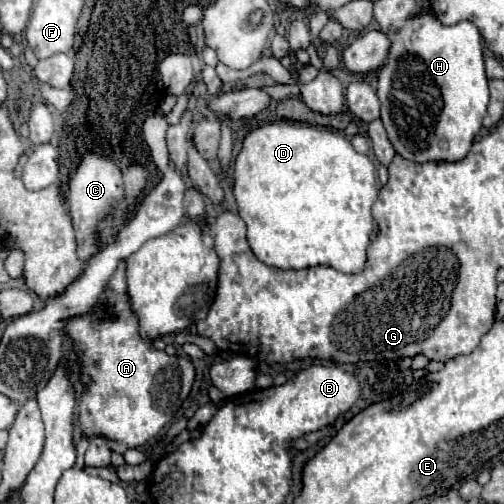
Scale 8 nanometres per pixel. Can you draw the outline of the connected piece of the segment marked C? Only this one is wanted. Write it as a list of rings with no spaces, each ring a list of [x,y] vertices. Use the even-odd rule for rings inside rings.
[[[87,151],[77,169],[69,175],[69,193],[67,193],[67,205],[71,209],[71,217],[73,217],[73,225],[75,225],[75,235],[77,235],[77,243],[79,243],[79,257],[81,259],[89,259],[93,257],[99,247],[97,247],[97,233],[95,233],[95,225],[97,221],[107,215],[113,207],[115,201],[121,199],[123,195],[123,187],[121,187],[121,171],[117,169],[117,163],[113,161],[113,157],[107,157],[105,153],[99,151]]]

